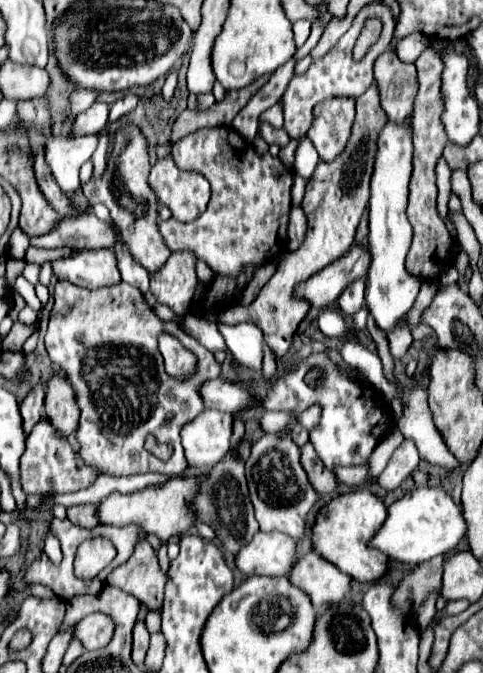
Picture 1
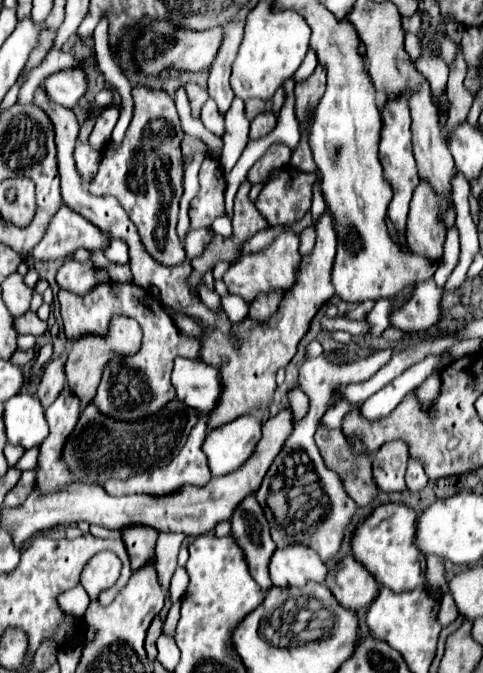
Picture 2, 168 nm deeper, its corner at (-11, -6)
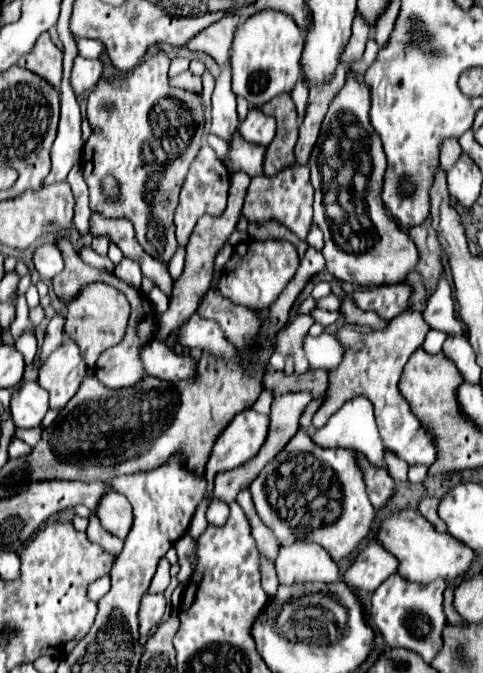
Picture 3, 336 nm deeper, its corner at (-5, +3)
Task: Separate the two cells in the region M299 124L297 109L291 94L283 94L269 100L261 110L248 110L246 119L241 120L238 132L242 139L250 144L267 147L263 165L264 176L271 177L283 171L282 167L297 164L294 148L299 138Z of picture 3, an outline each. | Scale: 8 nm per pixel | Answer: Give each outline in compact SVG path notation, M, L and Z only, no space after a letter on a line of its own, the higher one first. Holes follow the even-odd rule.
M291 94L269 100L261 110L273 116L276 122L276 135L272 143L267 145L263 165L264 176L271 177L283 171L282 167L297 164L294 148L299 138L300 122Z
M251 109L248 110L246 119L241 120L238 132L244 141L247 141L250 144L267 147L267 145L272 143L276 135L276 122L275 119L273 119L273 116L264 114L262 110Z

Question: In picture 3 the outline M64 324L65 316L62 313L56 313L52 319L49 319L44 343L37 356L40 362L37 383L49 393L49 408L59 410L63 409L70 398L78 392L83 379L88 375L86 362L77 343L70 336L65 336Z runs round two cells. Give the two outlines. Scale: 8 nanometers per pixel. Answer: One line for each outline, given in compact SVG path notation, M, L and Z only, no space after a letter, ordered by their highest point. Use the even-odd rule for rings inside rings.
M56 313L52 319L49 319L48 327L46 327L45 331L46 335L44 335L44 343L42 343L42 347L37 356L40 363L47 359L50 353L55 351L56 348L62 344L62 340L65 336L64 324L65 316L62 315L62 313Z
M64 336L62 344L40 363L37 383L49 393L49 408L63 409L78 392L88 375L87 365L77 343Z

